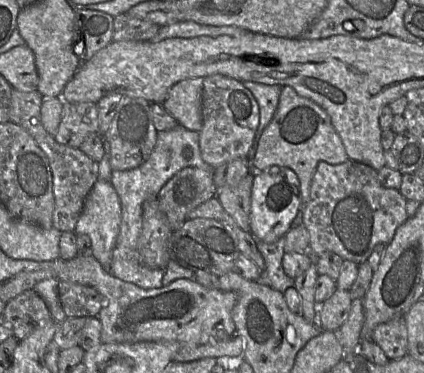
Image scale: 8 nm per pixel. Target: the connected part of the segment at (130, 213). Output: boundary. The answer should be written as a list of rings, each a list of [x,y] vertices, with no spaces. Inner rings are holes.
[[[178,124],[171,130],[158,132],[157,141],[151,155],[139,167],[131,170],[111,172],[111,183],[118,193],[121,206],[120,228],[109,268],[109,271],[117,278],[134,283],[145,289],[161,288],[178,279],[195,280],[193,271],[181,267],[174,261],[169,261],[165,270],[149,268],[140,262],[138,252],[144,201],[158,196],[162,187],[185,167],[197,167],[214,172],[214,168],[208,165],[202,158],[199,133],[188,130]],[[185,149],[192,150],[190,159],[184,157],[183,152]]]

